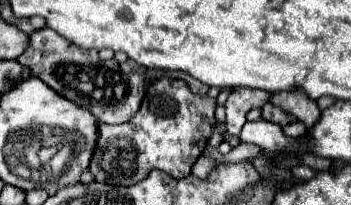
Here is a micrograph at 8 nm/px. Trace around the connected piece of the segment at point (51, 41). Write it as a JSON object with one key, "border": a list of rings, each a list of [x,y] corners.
{"border":[[[40,28],[30,34],[30,46],[18,58],[22,66],[32,70],[32,76],[46,82],[52,90],[62,94],[64,98],[76,102],[82,108],[88,108],[100,122],[104,124],[124,124],[128,122],[140,108],[140,102],[152,84],[152,70],[138,66],[128,60],[118,64],[116,60],[100,60],[96,50],[82,50],[64,38],[60,38],[50,28]]]}

